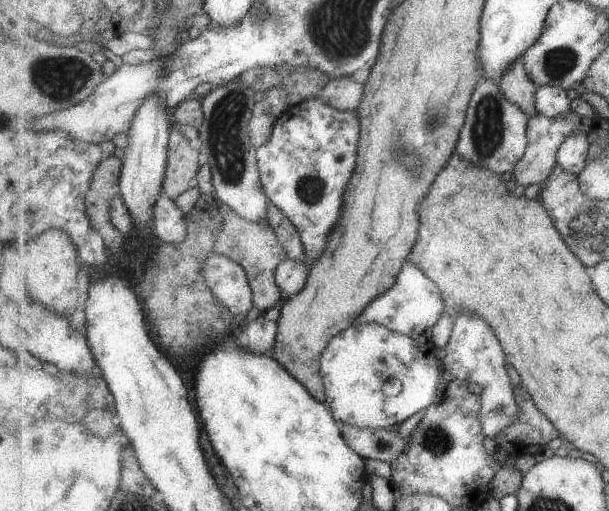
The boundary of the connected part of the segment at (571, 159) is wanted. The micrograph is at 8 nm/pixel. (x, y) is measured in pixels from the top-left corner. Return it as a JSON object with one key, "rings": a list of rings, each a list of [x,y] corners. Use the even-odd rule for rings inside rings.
{"rings":[[[573,131],[559,150],[558,164],[563,169],[579,175],[587,167],[591,144],[586,133]]]}

